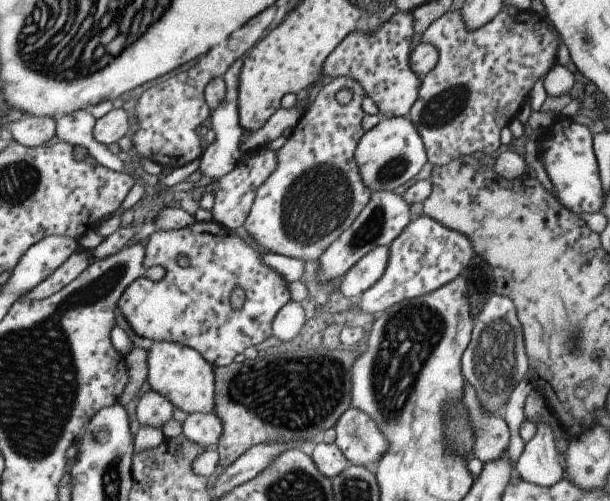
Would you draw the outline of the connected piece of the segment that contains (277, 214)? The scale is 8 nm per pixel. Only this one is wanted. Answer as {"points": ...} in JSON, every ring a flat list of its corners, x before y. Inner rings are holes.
{"points":[[343,76,328,79,317,87,300,119,291,128,285,143,276,151,275,169,256,189,254,200,243,222,243,229,259,247,286,258,315,261,344,229,352,225,353,219,369,201,370,193,360,180,360,173,353,159,356,143,364,132,360,124,364,114,360,107,363,96,364,91,359,83],[340,89,351,91,348,104,341,105,335,101,335,93]]}

